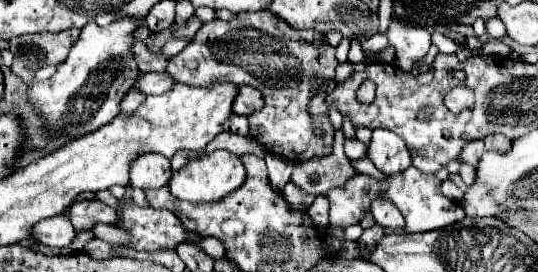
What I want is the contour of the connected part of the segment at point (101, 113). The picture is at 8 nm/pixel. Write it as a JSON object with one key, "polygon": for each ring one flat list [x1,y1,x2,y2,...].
{"polygon":[[122,17,106,27,98,27,96,23,82,27,82,33,70,49,68,59,58,65,56,73,48,81,34,83,28,93,30,101,46,119,48,131,64,129,64,133,70,137,80,137,106,125,114,115,120,113,122,97,130,91,140,75,136,57,132,53,132,33,142,25,144,19]]}

